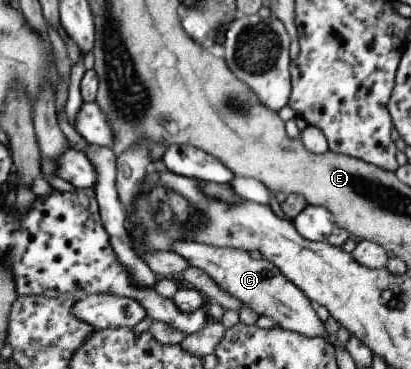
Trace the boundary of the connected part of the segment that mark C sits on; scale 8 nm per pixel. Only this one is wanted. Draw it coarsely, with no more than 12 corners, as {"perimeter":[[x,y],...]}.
{"perimeter":[[191,240],[170,251],[282,330],[324,336],[301,289],[267,260]]}

